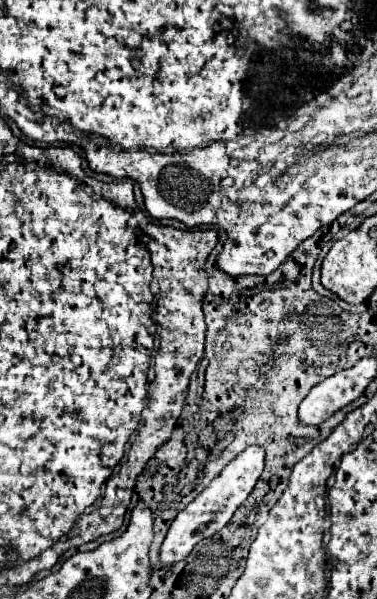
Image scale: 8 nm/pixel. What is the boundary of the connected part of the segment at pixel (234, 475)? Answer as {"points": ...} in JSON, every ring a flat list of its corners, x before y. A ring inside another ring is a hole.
{"points":[[259,444,247,446,237,458,233,458,223,468,223,472,217,478,211,480,211,484,201,494,197,494,197,498,185,510,181,510,175,516,175,520,165,536,165,542,161,546,163,564,175,564,175,562,183,560,197,542,213,536,231,520,233,512,247,500,247,496,255,488,255,482,259,480,259,476,263,472,263,458,265,458,265,450]]}

